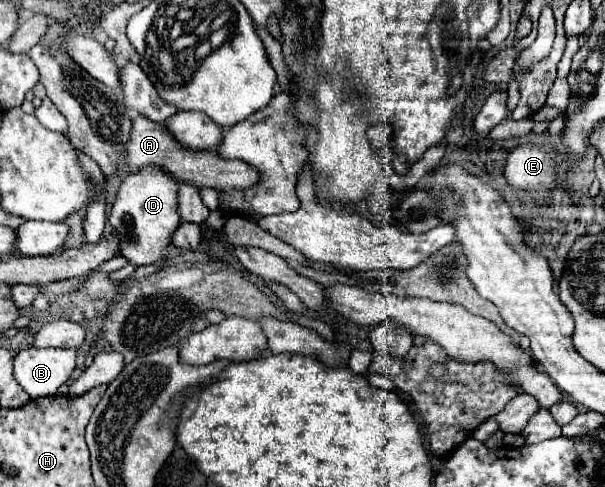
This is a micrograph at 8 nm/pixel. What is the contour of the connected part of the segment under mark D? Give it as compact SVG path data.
M145 168L137 174L129 174L117 192L117 198L109 212L109 224L119 238L119 254L133 266L157 264L167 256L171 236L179 228L177 214L177 190L179 182L157 168Z

